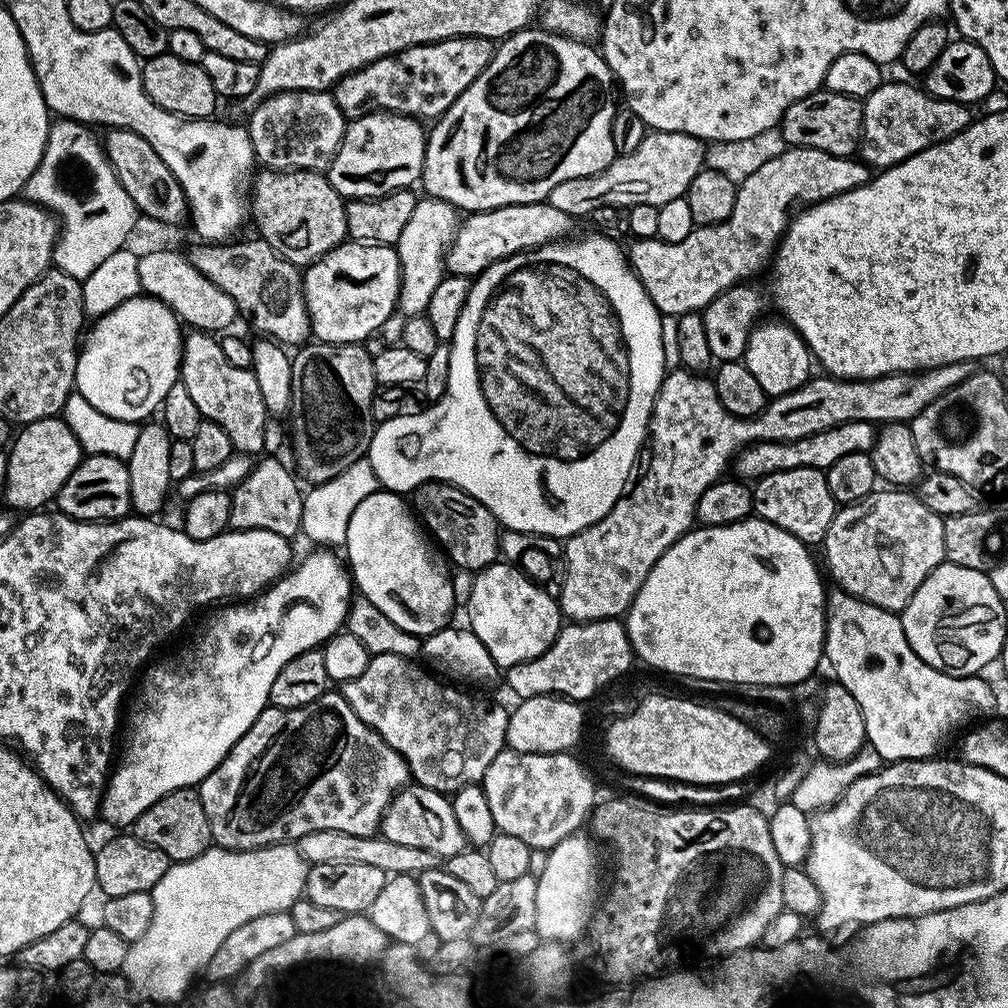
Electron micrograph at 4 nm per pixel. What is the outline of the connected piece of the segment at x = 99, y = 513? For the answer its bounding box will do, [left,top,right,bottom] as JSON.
[55,455,132,522]

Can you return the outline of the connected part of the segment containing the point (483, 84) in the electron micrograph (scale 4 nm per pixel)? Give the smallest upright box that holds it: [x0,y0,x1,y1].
[422,26,618,214]

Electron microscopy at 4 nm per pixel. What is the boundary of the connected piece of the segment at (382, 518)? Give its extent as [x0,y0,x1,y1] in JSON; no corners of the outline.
[342,490,457,638]

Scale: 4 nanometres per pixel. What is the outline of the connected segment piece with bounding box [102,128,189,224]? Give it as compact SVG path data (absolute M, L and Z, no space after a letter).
M110 128L103 133L102 143L118 182L124 187L126 194L130 194L137 213L144 215L145 212L150 219L157 220L160 224L180 224L183 220L185 223L189 215L186 194L178 178L170 174L170 166L166 166L166 162L162 162L158 154L154 154L154 146L150 146L146 138L125 128Z

